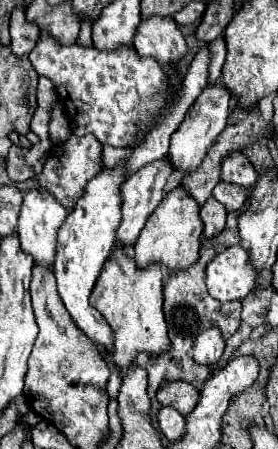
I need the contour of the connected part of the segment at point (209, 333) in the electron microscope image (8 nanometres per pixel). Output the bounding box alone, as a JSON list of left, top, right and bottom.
[193,328,225,366]

